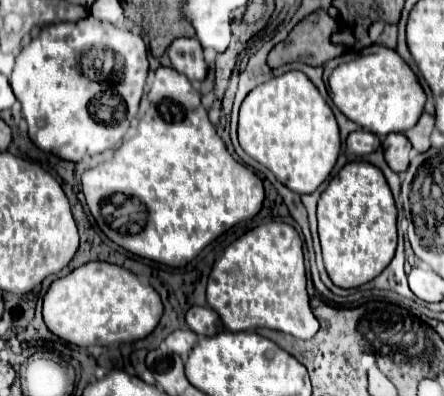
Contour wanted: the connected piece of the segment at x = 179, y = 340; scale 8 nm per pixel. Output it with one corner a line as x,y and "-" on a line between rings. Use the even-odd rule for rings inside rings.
185,329
185,331
173,331
171,335
167,335
165,345
167,345
169,351
185,357
193,349
193,345
197,343
197,339
199,339
197,333
189,331
189,329

